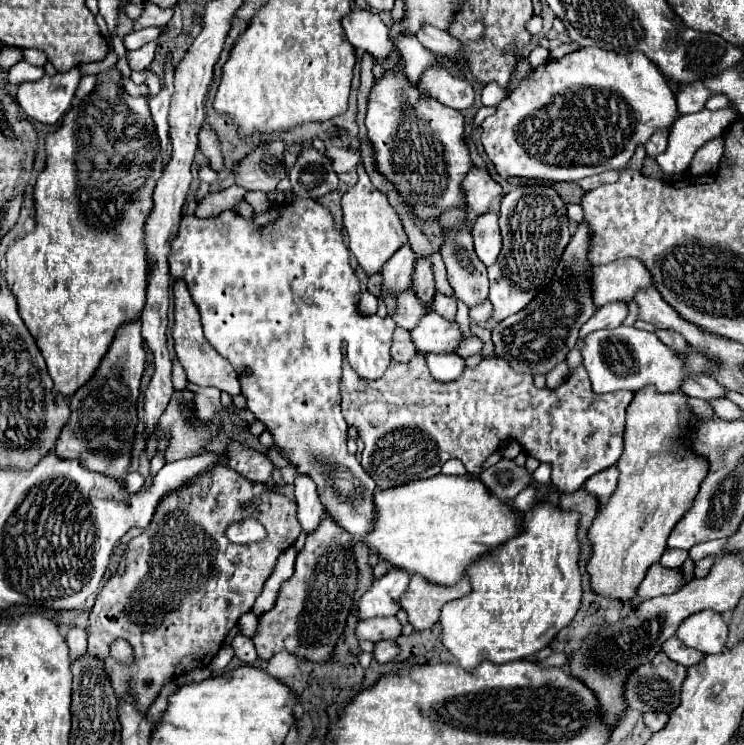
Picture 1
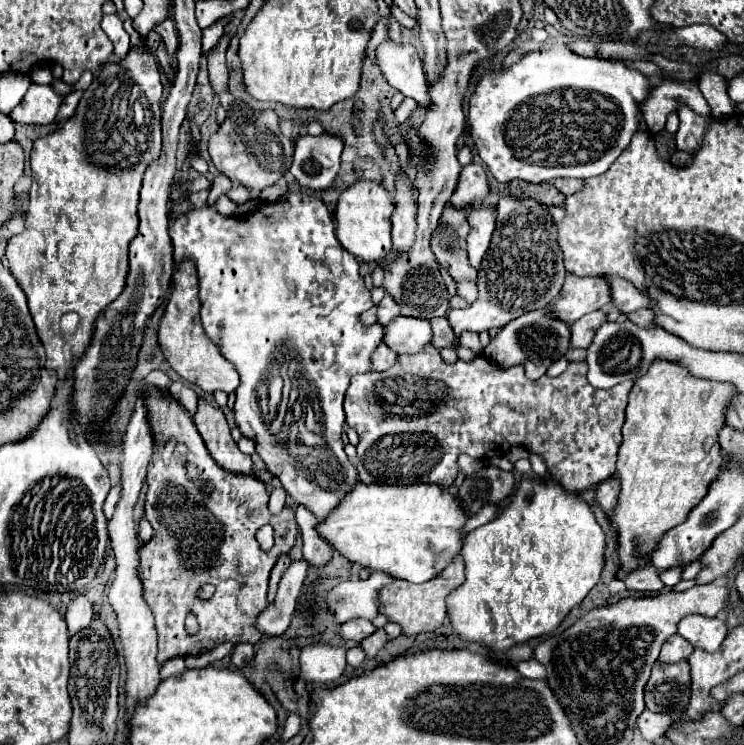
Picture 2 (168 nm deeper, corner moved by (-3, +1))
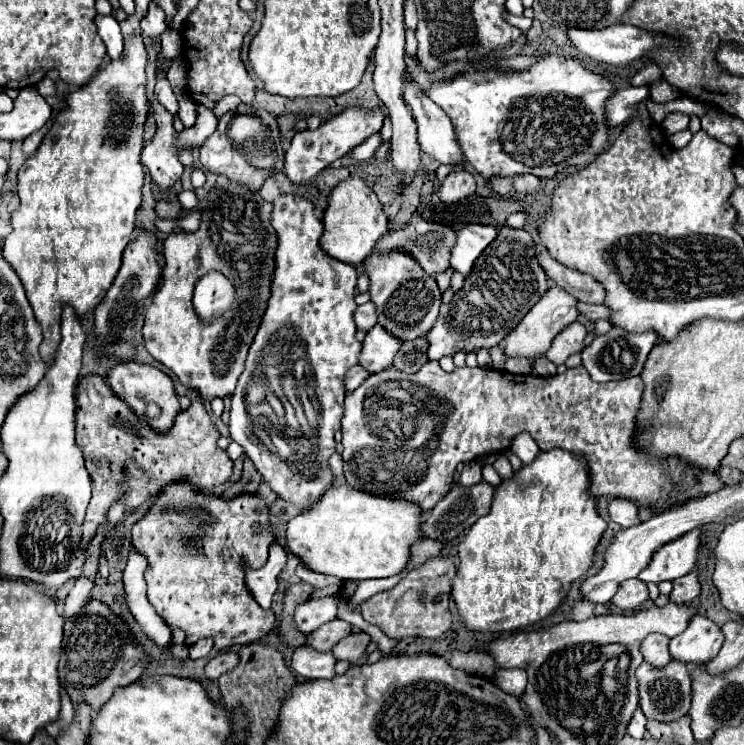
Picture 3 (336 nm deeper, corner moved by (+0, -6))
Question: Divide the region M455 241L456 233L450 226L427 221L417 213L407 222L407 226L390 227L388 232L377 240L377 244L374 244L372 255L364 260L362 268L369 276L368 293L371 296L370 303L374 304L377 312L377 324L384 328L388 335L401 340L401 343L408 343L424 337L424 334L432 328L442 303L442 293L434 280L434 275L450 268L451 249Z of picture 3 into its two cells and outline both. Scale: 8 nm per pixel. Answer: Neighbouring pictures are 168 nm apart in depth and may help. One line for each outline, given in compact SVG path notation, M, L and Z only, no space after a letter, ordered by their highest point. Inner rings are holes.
M420 213L414 214L403 228L389 228L388 232L374 244L372 255L385 255L393 250L403 251L420 264L426 275L434 277L435 274L445 272L450 268L451 249L455 245L456 233L450 226L430 222L422 218Z
M397 250L385 255L369 255L368 259L364 260L362 268L369 276L368 293L371 296L370 303L374 304L377 312L377 324L384 328L388 335L401 340L401 343L424 337L424 334L432 328L432 324L436 321L442 303L442 293L434 277L426 275L412 256Z

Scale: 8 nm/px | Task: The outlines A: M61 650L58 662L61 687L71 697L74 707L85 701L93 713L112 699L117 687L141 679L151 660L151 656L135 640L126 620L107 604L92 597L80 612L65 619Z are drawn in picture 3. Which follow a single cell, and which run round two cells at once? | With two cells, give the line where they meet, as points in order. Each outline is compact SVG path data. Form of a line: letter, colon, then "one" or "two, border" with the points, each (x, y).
A: one

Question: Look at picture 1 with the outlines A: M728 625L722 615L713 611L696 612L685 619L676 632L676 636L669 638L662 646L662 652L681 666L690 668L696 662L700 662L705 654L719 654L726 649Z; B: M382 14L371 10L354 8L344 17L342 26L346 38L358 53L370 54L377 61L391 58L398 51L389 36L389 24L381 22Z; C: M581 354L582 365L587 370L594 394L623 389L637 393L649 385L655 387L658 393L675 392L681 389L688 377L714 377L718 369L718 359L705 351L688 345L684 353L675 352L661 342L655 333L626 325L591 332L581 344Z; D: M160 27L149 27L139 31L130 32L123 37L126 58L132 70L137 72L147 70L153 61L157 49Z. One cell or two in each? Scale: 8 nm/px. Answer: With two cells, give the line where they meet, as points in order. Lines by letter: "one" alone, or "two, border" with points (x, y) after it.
A: two, border (676, 637), (690, 646), (704, 654)
B: one
C: one
D: two, border (157, 39), (142, 46), (127, 51)

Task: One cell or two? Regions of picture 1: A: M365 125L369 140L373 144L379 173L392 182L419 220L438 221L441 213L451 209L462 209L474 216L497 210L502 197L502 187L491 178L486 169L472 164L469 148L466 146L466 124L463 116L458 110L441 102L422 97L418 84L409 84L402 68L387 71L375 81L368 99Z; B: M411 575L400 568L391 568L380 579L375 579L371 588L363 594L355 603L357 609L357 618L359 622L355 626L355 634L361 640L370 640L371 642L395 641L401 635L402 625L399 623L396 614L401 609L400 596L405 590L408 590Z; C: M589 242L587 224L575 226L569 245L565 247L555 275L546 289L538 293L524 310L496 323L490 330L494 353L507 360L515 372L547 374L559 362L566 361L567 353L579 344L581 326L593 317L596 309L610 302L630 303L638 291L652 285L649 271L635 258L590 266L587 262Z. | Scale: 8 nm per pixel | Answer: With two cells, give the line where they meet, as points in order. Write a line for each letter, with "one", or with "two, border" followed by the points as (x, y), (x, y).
A: two, border (473, 165), (460, 183), (464, 206), (467, 210)
B: two, border (394, 616), (373, 616), (359, 619)
C: two, border (592, 267), (587, 277), (592, 303), (596, 308)

